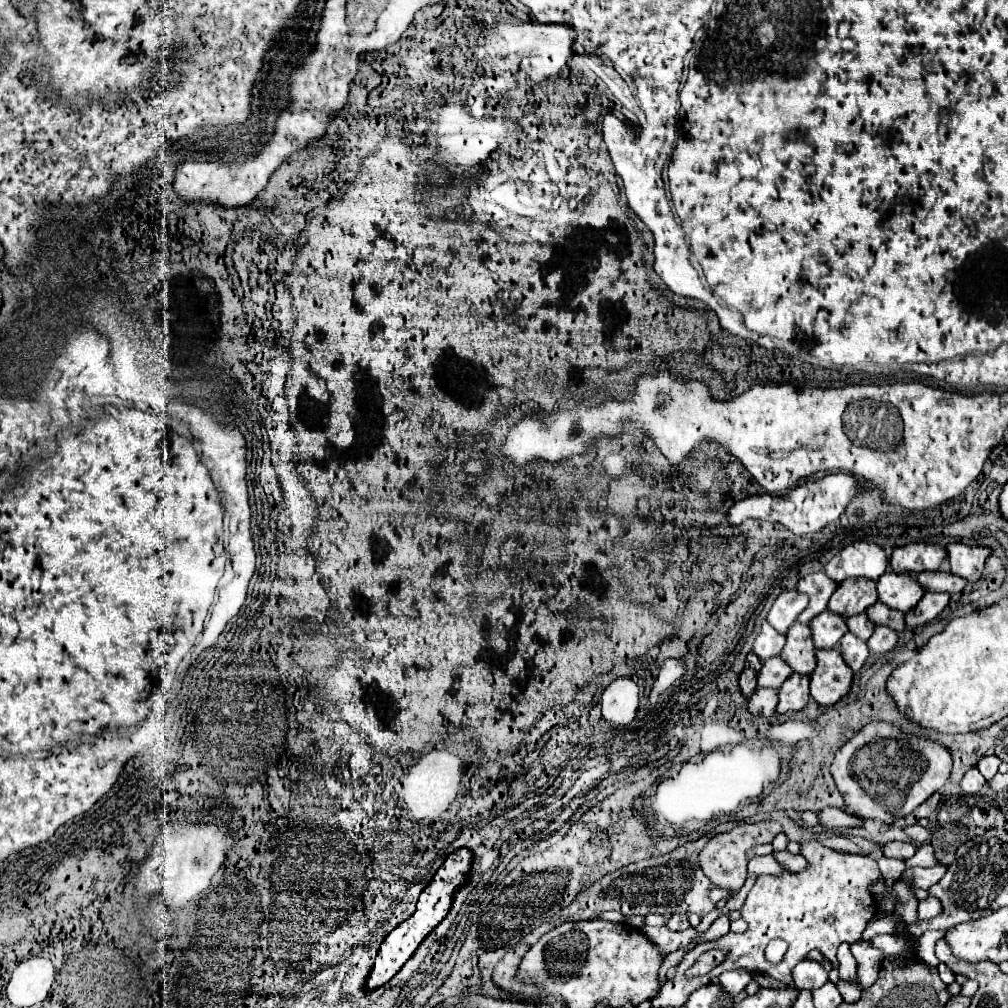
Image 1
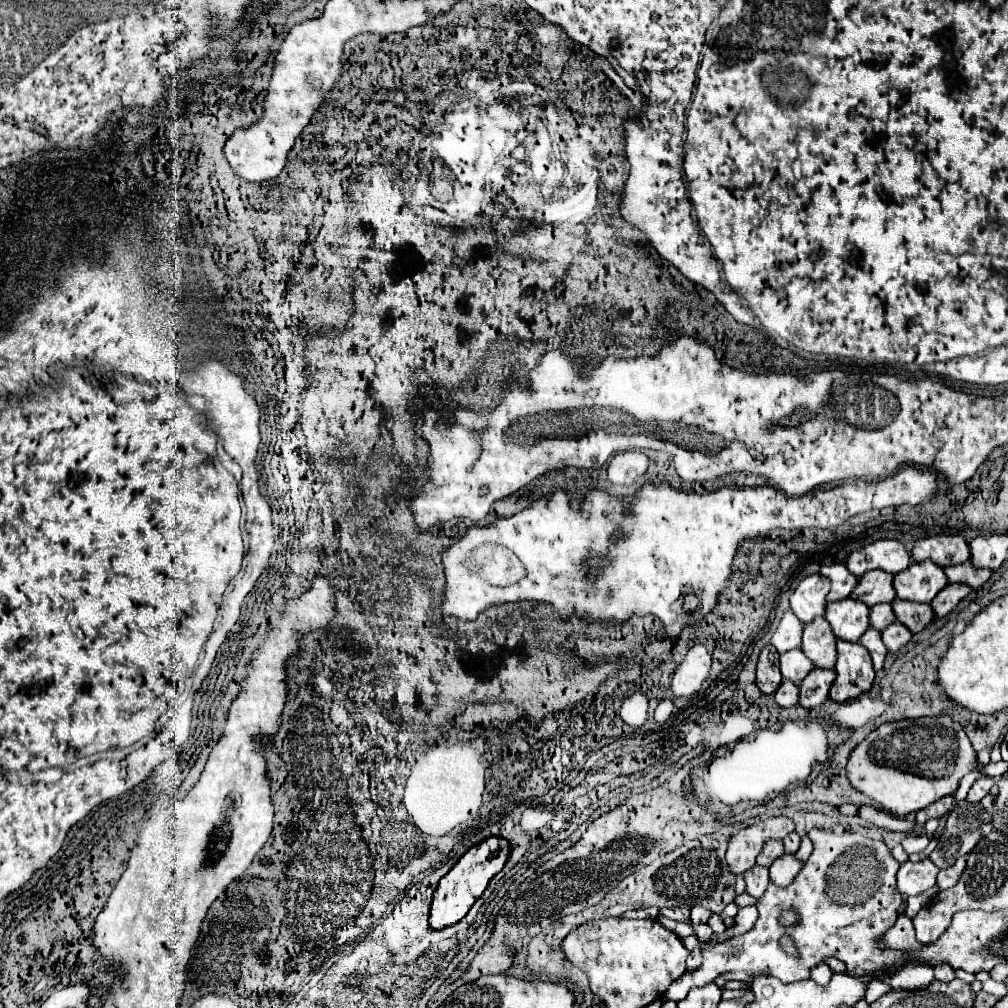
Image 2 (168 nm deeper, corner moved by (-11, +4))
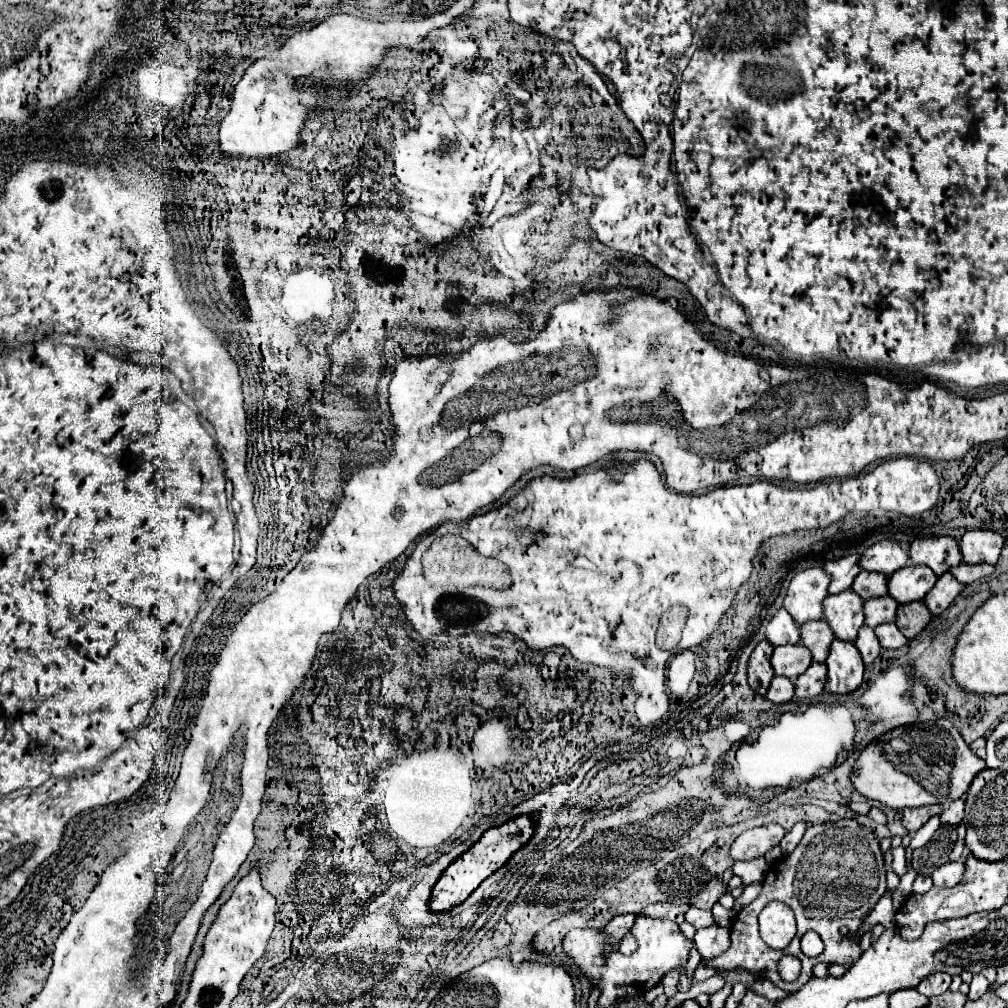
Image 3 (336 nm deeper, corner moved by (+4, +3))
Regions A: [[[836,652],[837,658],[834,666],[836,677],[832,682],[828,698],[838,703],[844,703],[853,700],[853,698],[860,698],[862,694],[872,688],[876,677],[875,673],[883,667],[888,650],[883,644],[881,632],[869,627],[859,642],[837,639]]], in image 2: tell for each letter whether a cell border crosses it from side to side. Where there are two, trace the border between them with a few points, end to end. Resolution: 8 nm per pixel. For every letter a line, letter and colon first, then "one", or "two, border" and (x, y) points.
A: two, border (858, 643), (868, 652), (871, 664), (876, 670)

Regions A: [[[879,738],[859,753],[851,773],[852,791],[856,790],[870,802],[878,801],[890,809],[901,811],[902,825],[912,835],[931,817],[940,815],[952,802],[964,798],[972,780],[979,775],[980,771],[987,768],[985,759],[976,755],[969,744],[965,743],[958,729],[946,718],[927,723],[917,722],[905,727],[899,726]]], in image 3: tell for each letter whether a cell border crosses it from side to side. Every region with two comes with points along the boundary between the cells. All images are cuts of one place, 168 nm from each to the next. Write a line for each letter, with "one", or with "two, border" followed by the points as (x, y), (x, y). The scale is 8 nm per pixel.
A: two, border (944, 808), (940, 804), (933, 803), (917, 807), (905, 807), (902, 811)

